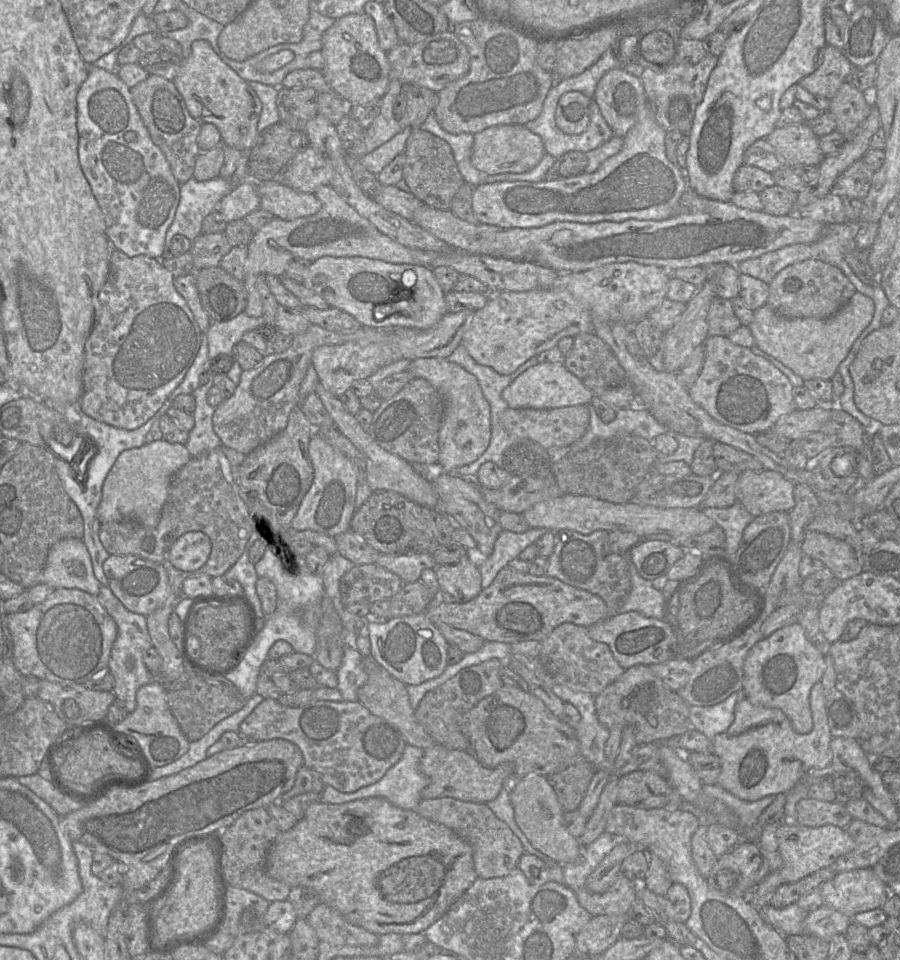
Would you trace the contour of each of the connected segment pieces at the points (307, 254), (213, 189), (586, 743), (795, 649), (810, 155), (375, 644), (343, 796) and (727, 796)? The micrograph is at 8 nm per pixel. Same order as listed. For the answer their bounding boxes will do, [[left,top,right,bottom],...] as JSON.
[[243,185,442,316],[162,176,234,259],[551,684,614,774],[743,623,824,734],[766,122,825,166],[367,612,448,685],[321,744,428,810],[703,784,775,830]]

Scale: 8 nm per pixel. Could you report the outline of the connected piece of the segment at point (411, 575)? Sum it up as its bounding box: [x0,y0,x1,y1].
[376,553,437,583]

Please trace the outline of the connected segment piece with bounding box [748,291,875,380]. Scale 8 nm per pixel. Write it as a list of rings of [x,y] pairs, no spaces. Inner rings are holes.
[[[856,291],[836,314],[826,319],[786,318],[766,304],[753,312],[753,320],[748,328],[759,349],[803,380],[831,380],[855,340],[872,321],[875,305],[872,299]]]

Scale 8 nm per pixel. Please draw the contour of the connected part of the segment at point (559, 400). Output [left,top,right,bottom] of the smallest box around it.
[502,363,594,409]

